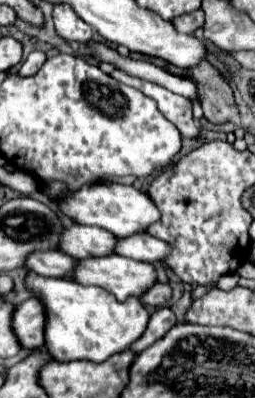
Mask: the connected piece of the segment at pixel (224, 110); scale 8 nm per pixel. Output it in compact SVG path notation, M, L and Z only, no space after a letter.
M144 57L144 59L148 63L162 65L164 69L170 69L172 73L186 75L188 79L192 79L198 87L198 99L200 99L200 105L204 109L204 117L210 123L226 123L228 119L238 115L230 87L224 83L220 73L208 61L202 61L196 67L184 71L184 69L176 69L164 61L160 63L160 59L154 59L154 57Z

